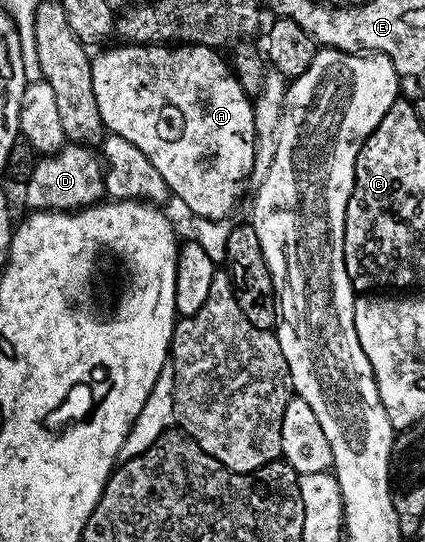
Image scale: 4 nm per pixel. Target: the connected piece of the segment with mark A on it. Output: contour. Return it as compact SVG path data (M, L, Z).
M128 42L120 45L122 48L109 48L106 52L101 52L92 57L91 66L91 86L95 86L95 102L99 102L99 114L102 125L112 135L119 138L127 138L131 146L143 150L145 157L163 174L163 182L167 182L170 193L174 197L178 196L191 211L194 217L202 220L216 220L218 222L226 219L225 215L236 206L241 200L241 195L245 192L245 179L254 175L253 163L257 153L257 135L255 134L255 114L253 113L254 101L250 93L243 90L243 86L237 80L236 75L225 60L220 51L215 48L208 48L202 44L178 44L170 46L168 44L131 44Z

